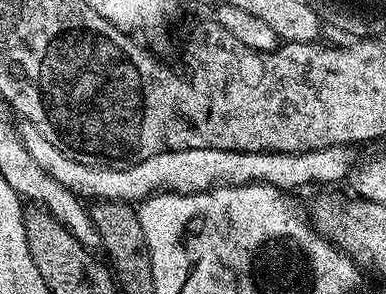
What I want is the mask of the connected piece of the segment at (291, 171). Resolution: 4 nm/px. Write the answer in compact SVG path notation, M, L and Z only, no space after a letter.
M27 121L20 123L19 133L31 160L35 160L35 164L39 164L39 168L43 168L43 172L47 172L51 180L55 180L82 199L103 202L140 204L161 191L196 192L208 190L218 184L247 182L265 182L268 186L277 187L278 190L293 192L296 186L309 186L312 182L341 182L344 178L346 181L354 165L352 149L349 146L328 146L302 154L191 148L168 150L159 156L151 156L142 162L136 162L133 166L88 166L59 152L59 148L55 148L55 144L51 144L51 140L47 140L47 136L39 132L39 128L35 128Z

